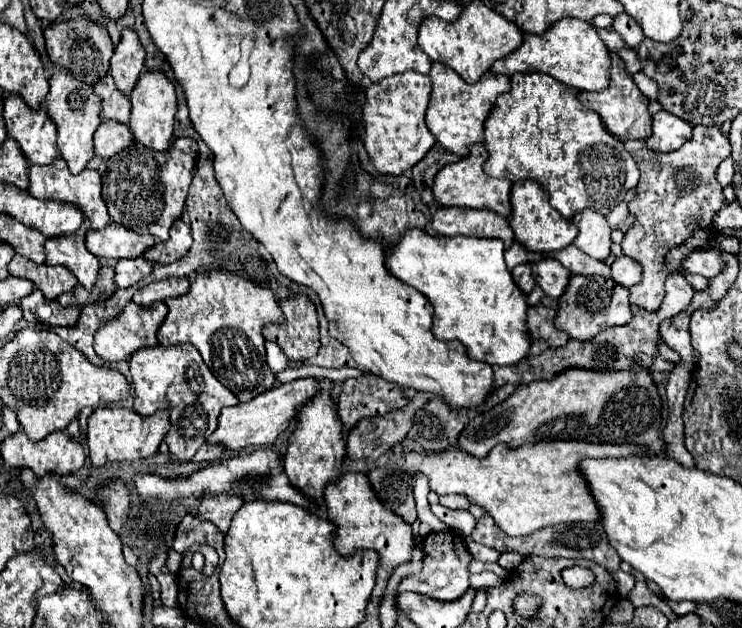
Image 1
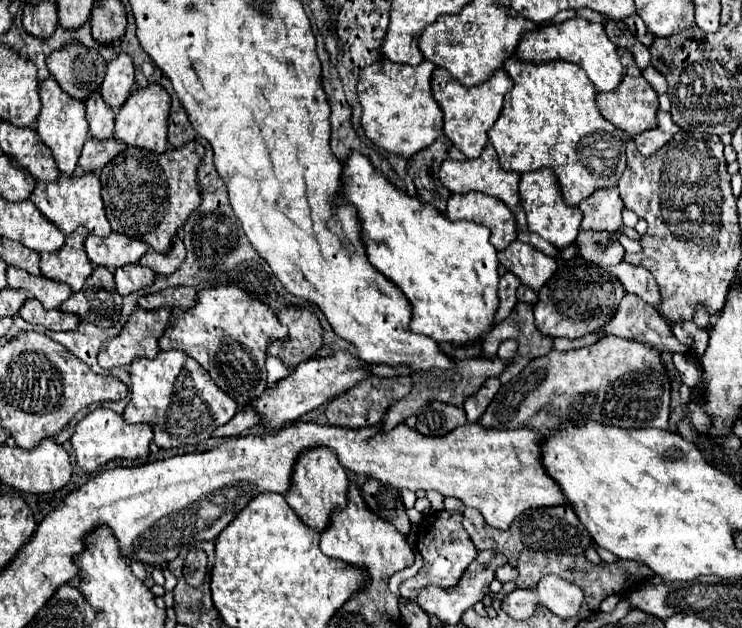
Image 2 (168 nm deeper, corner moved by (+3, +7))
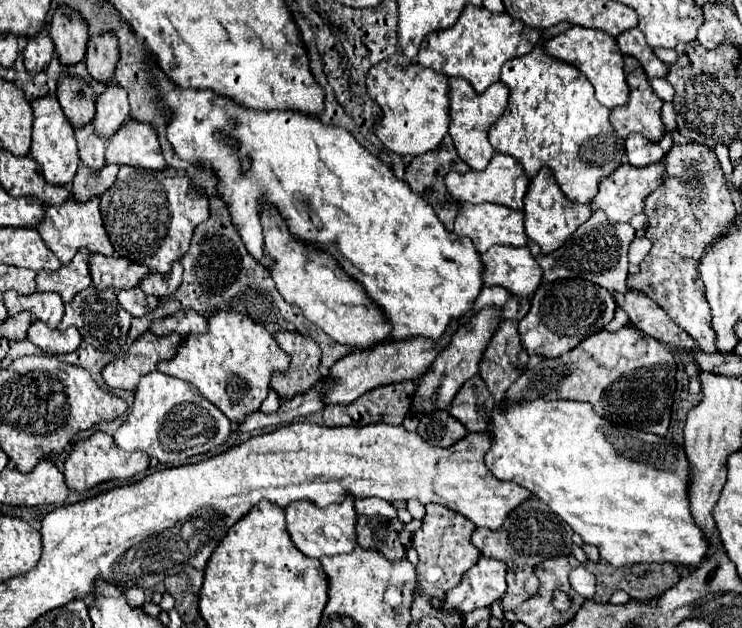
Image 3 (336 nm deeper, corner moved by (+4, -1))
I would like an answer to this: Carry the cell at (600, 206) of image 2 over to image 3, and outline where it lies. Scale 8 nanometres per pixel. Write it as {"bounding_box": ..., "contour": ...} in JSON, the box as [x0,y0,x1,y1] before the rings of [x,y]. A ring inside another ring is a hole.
{"bounding_box":[591,162,663,224],"contour":[[[663,162],[649,164],[645,168],[635,168],[631,164],[623,164],[623,166],[619,166],[619,170],[615,170],[615,174],[607,176],[599,184],[599,192],[591,202],[591,210],[593,212],[603,210],[611,224],[629,222],[635,214],[639,214],[643,210],[643,198],[661,186],[661,178],[663,178]]]}

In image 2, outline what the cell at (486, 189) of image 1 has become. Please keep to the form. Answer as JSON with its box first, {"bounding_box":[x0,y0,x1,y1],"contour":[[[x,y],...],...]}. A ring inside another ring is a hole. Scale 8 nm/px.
{"bounding_box":[440,144,558,258],"contour":[[[486,144],[486,148],[482,150],[482,156],[476,158],[476,160],[464,160],[464,162],[454,162],[454,160],[446,160],[440,168],[440,182],[450,190],[450,192],[458,192],[458,194],[464,194],[464,192],[472,192],[472,190],[478,190],[478,192],[484,192],[488,196],[494,196],[498,200],[502,200],[516,216],[516,222],[518,222],[518,240],[522,242],[528,242],[532,246],[536,246],[540,252],[544,252],[546,256],[552,256],[556,258],[558,256],[558,248],[552,248],[550,242],[544,242],[544,238],[540,238],[538,234],[532,234],[528,228],[526,228],[526,222],[524,222],[524,210],[520,206],[520,196],[518,196],[518,182],[520,182],[520,174],[516,172],[508,172],[500,166],[498,162],[498,154],[494,150],[492,144]]]}

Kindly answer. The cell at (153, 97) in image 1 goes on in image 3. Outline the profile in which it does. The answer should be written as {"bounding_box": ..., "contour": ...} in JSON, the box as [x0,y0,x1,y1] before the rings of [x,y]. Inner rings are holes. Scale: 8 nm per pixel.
{"bounding_box":[107,120,165,170],"contour":[[[129,120],[107,142],[107,164],[129,164],[149,170],[163,170],[165,160],[157,140],[157,130],[147,122]]]}

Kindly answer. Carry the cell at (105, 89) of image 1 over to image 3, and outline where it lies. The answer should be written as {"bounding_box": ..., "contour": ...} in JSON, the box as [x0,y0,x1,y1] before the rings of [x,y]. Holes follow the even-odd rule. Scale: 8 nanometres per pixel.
{"bounding_box":[75,124,105,170],"contour":[[[87,124],[75,132],[77,144],[79,144],[79,158],[81,164],[89,166],[91,170],[101,170],[105,166],[105,144],[99,134],[95,134],[93,124]]]}

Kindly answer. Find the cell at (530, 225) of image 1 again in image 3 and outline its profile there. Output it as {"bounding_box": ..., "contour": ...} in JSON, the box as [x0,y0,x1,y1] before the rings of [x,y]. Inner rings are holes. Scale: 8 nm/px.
{"bounding_box":[523,166,591,254],"contour":[[[543,166],[539,170],[537,176],[531,178],[531,184],[529,184],[529,190],[523,198],[525,206],[523,206],[523,214],[525,214],[525,234],[537,242],[543,250],[543,254],[551,254],[555,250],[559,250],[567,238],[583,224],[587,222],[587,218],[591,216],[591,208],[587,204],[579,206],[571,200],[567,200],[567,196],[561,192],[557,180],[553,178],[551,170],[547,166]]]}

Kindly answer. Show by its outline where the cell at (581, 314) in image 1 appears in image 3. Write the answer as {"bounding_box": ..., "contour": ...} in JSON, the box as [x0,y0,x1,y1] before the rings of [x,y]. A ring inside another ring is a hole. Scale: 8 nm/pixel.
{"bounding_box":[519,278,615,358],"contour":[[[583,278],[545,282],[533,294],[529,314],[519,322],[521,342],[531,356],[541,354],[547,358],[557,358],[563,352],[573,350],[579,342],[583,342],[583,338],[597,334],[613,318],[615,308],[615,298],[607,288]]]}

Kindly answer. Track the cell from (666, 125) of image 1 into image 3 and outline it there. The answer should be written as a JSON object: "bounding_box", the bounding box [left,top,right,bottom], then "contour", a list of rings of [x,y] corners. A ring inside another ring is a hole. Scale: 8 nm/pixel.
{"bounding_box":[625,132,673,166],"contour":[[[665,132],[663,138],[657,142],[651,142],[641,134],[631,134],[631,138],[625,140],[627,162],[631,166],[649,166],[661,162],[663,156],[671,150],[671,146],[673,146],[673,138],[669,132]]]}

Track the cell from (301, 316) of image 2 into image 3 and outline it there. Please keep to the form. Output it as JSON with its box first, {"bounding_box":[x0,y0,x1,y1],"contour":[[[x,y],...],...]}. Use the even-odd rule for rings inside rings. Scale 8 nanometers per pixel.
{"bounding_box":[271,330,321,400],"contour":[[[289,330],[277,332],[275,340],[291,356],[291,364],[287,372],[273,374],[271,386],[279,392],[283,400],[313,388],[321,380],[321,374],[317,372],[321,360],[319,344],[309,336]]]}

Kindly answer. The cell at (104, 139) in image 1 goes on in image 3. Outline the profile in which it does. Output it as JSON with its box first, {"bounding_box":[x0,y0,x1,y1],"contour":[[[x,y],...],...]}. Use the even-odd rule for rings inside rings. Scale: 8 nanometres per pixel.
{"bounding_box":[73,164,121,202],"contour":[[[109,164],[103,170],[91,170],[87,166],[79,166],[73,180],[73,196],[83,202],[87,198],[101,196],[103,190],[107,190],[115,182],[119,168],[121,168],[119,164]]]}

